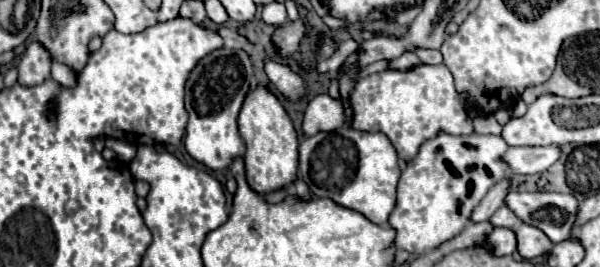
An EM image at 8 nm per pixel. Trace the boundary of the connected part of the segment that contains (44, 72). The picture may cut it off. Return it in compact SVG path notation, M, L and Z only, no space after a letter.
M31 41L31 45L25 49L23 57L17 63L17 73L19 73L17 81L23 87L41 85L47 77L51 77L49 69L51 69L51 55L47 55L47 51L39 47L39 43Z

